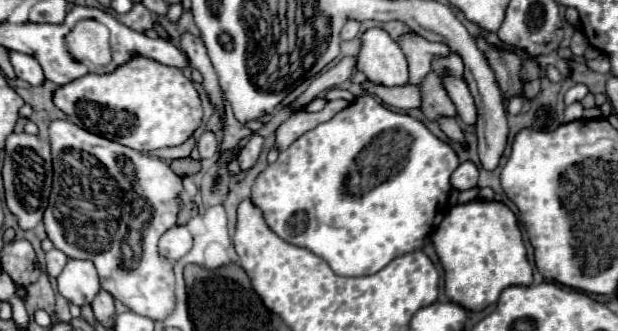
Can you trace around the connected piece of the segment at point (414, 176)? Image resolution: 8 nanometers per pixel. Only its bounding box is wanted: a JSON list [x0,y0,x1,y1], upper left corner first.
[251,95,459,275]

